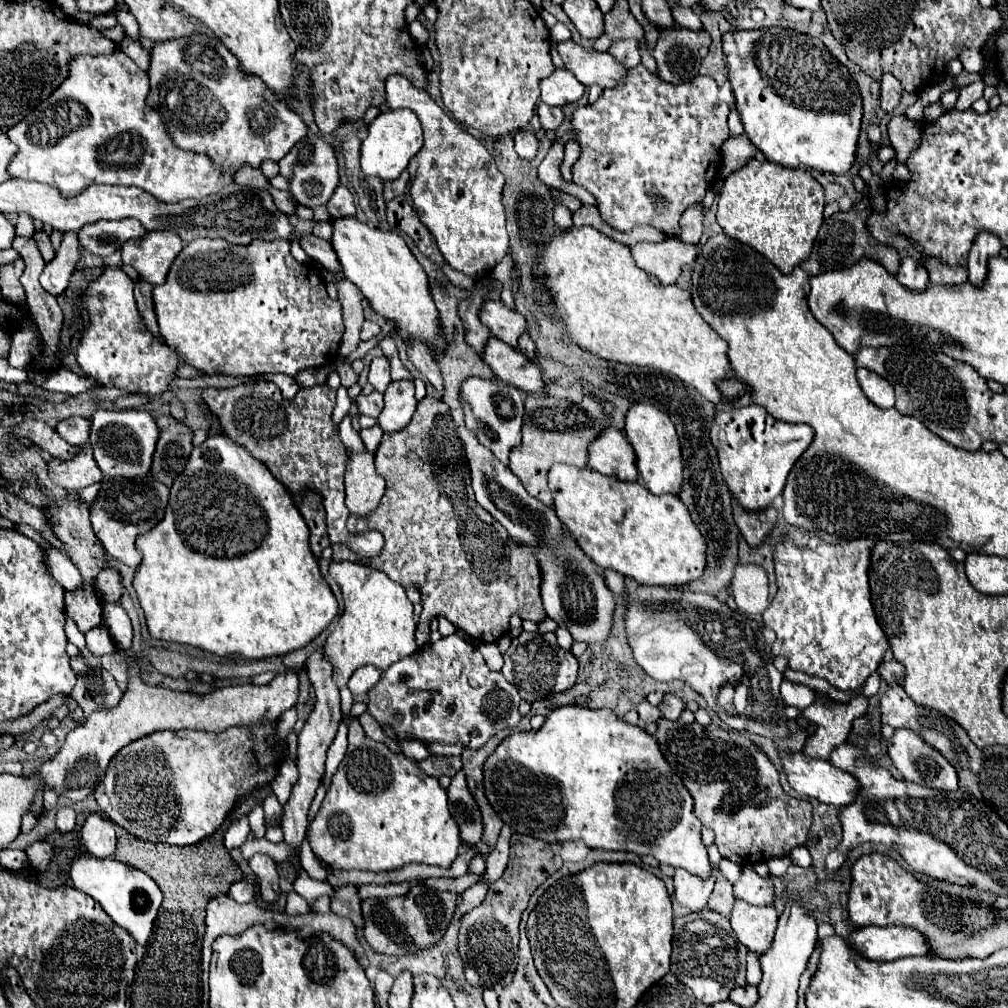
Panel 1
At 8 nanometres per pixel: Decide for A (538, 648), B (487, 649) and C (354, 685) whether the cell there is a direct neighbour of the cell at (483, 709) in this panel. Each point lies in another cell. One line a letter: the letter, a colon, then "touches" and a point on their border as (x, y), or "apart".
A: touches (512, 683)
B: touches (485, 661)
C: touches (376, 682)

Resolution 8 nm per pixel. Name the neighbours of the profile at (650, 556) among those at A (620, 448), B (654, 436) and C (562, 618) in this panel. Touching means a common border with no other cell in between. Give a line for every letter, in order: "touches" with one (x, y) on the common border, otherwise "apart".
A: touches (611, 475)
B: touches (653, 493)
C: touches (583, 550)

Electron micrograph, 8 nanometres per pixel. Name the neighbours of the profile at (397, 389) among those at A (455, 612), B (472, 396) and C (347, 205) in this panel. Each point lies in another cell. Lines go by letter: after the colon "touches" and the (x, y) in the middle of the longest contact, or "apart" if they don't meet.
A: touches (407, 423)
B: apart
C: apart

